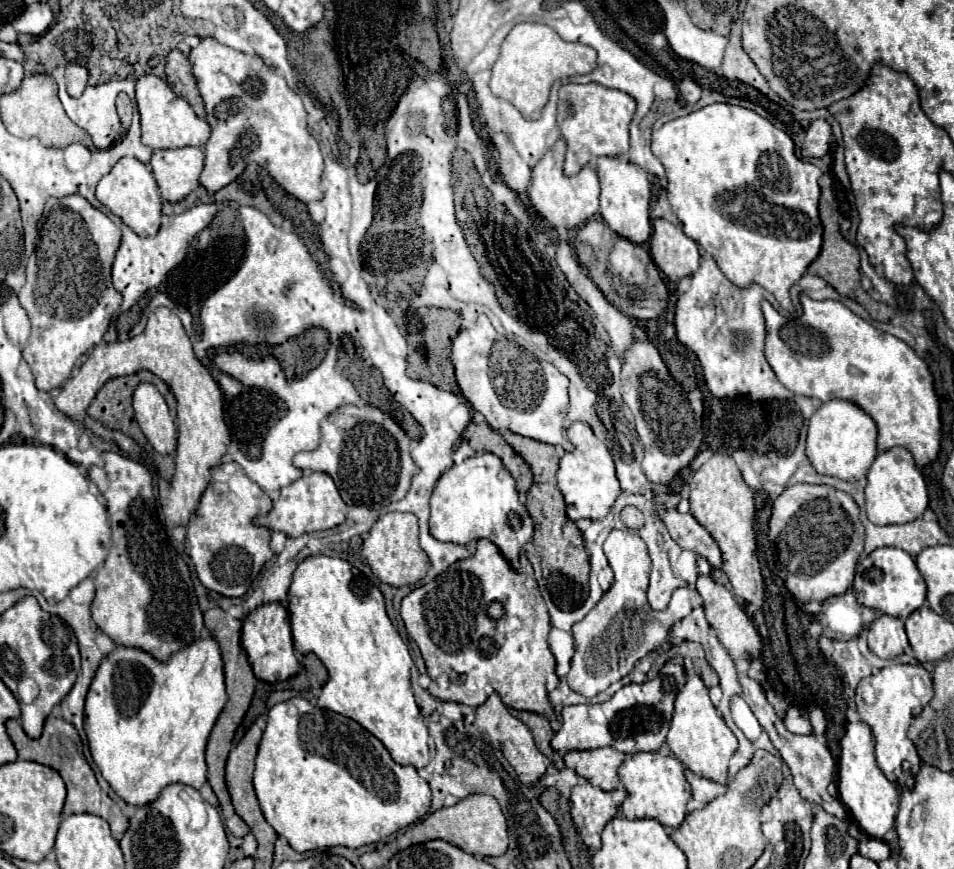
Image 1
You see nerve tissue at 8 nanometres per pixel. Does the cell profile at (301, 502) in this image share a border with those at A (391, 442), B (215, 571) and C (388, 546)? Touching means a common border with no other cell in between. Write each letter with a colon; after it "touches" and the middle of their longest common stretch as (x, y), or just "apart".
A: touches (333, 482)
B: touches (264, 527)
C: apart

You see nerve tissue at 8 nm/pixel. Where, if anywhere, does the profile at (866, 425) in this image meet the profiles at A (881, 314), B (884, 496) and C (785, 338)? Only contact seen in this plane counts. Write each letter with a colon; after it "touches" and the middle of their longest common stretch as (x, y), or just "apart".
A: apart
B: touches (871, 464)
C: touches (861, 410)

